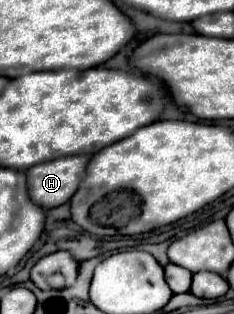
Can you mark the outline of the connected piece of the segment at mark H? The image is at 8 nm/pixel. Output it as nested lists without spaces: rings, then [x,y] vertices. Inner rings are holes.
[[[91,155],[59,157],[27,169],[29,199],[43,209],[67,203],[77,191],[89,159]]]

